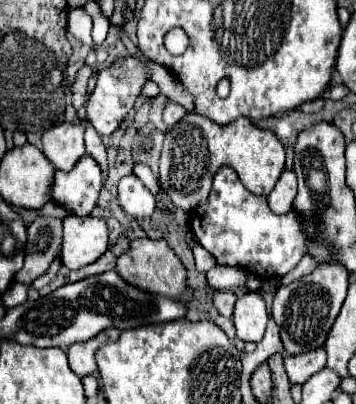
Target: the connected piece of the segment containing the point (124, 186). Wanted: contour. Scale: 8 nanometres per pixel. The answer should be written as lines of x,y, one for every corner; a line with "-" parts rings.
135,175
119,181
119,205
131,219
149,219
155,213
155,197

